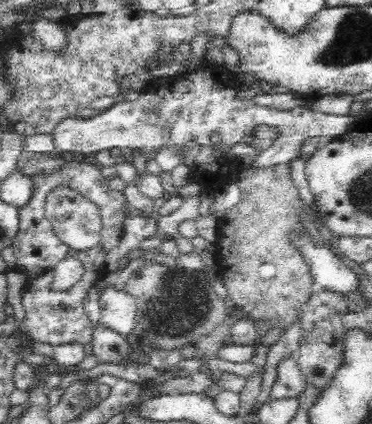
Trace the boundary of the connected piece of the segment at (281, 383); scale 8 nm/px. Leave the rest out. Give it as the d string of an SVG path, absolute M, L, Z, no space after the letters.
M296 356L285 359L278 366L274 383L268 395L270 400L297 398L305 391L306 382L298 367Z

